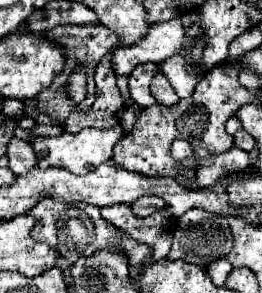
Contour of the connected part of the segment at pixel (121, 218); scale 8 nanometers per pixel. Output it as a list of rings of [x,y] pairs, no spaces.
[[[113,205],[113,207],[103,207],[101,217],[139,243],[149,245],[152,254],[147,261],[150,262],[163,259],[171,249],[177,217],[173,217],[167,209],[169,207],[165,205],[163,209],[157,209],[153,215],[139,219],[133,215],[129,205]]]

